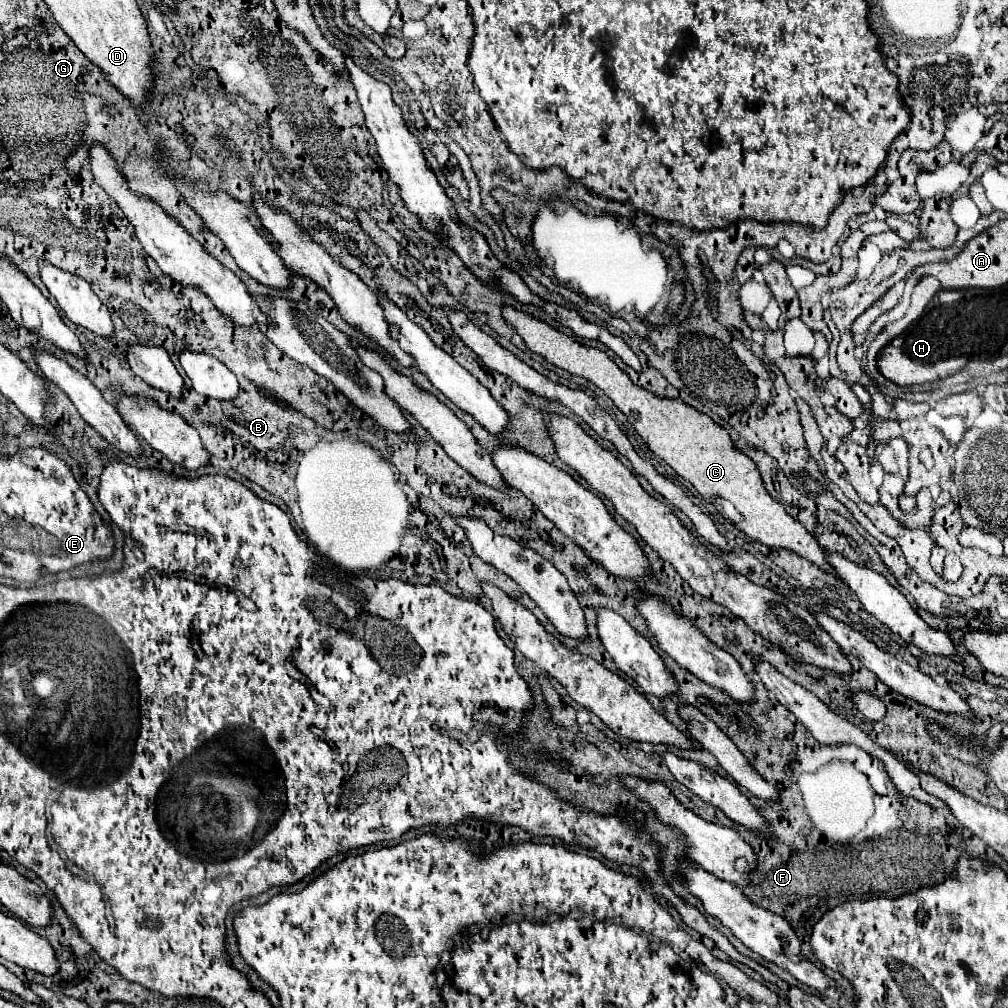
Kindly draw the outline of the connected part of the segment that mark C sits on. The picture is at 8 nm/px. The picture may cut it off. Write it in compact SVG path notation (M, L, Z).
M504 307L502 313L506 321L516 327L520 337L530 347L530 351L546 357L556 367L562 367L564 371L584 377L596 387L600 387L616 403L616 407L628 417L628 421L638 431L638 435L646 441L646 445L658 457L662 457L680 477L688 479L702 497L708 499L720 497L730 501L744 517L742 523L736 523L740 531L764 543L766 547L790 549L800 557L808 559L810 563L818 565L822 571L830 575L836 573L832 565L826 561L826 551L818 545L816 537L808 533L800 521L790 517L784 505L780 505L776 499L768 495L754 461L734 447L724 427L714 423L708 415L686 405L682 399L662 399L642 387L636 387L630 381L630 377L604 351L584 347L574 339L566 337L564 333L552 329L544 321L526 315L522 311L516 311L512 307Z

